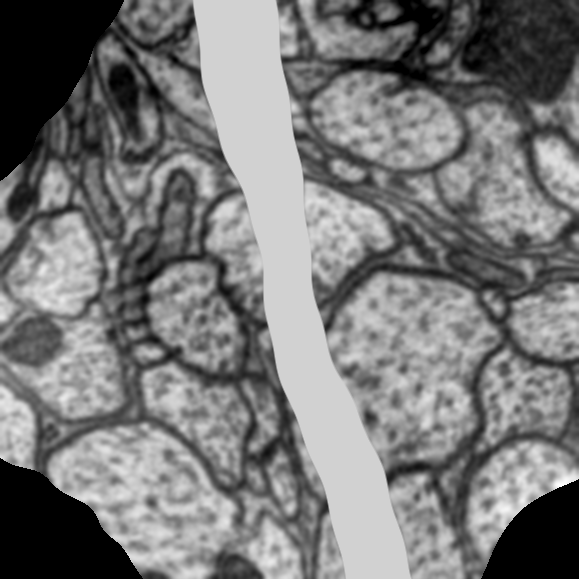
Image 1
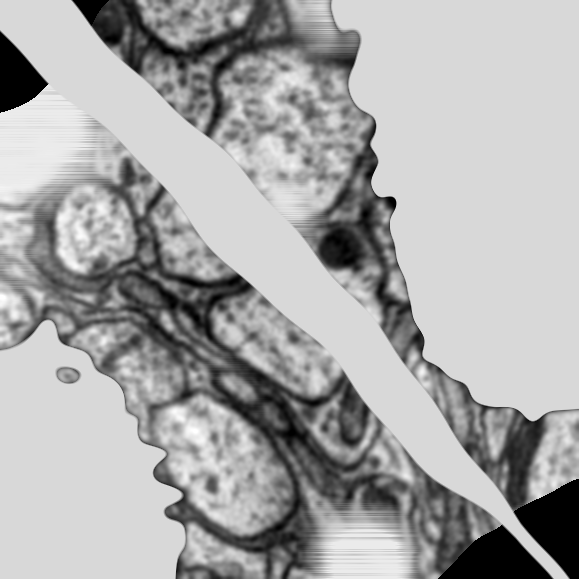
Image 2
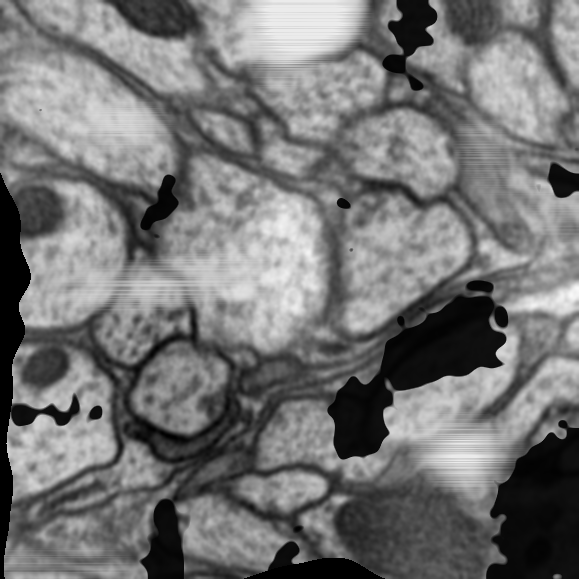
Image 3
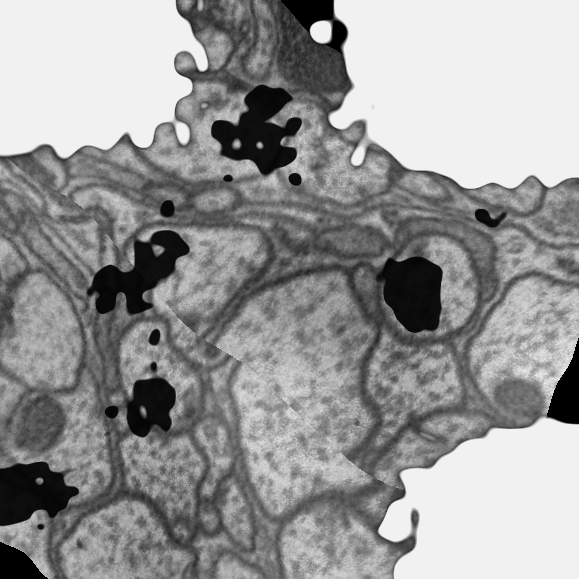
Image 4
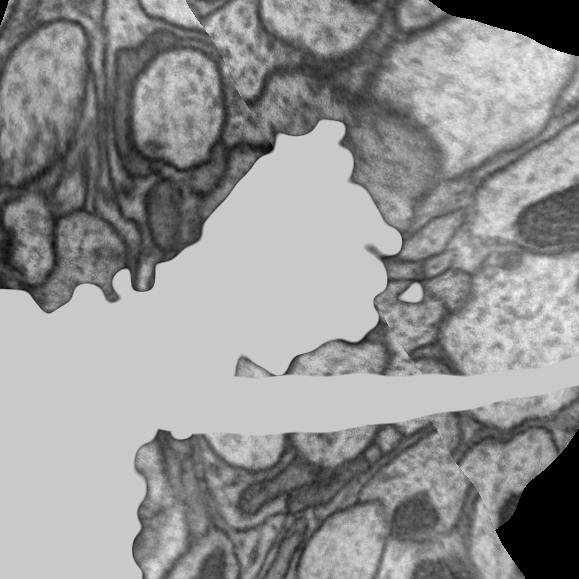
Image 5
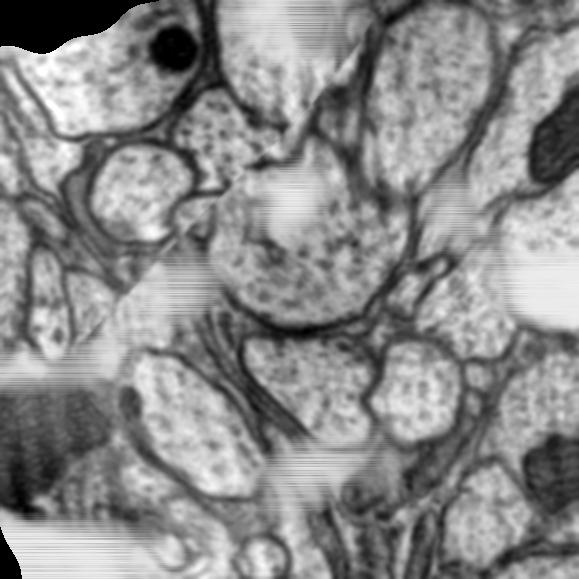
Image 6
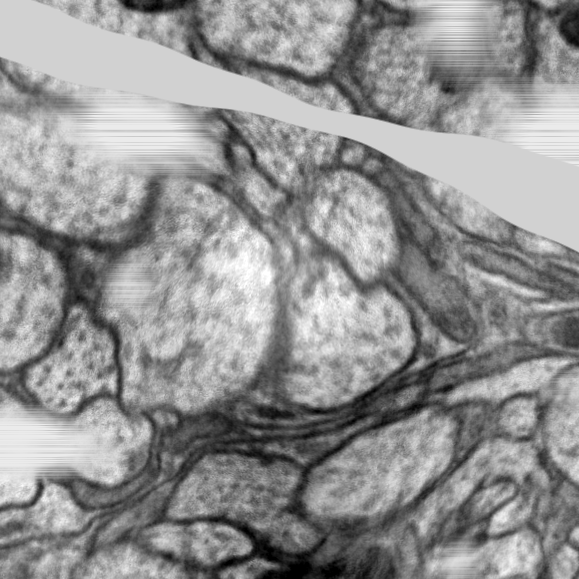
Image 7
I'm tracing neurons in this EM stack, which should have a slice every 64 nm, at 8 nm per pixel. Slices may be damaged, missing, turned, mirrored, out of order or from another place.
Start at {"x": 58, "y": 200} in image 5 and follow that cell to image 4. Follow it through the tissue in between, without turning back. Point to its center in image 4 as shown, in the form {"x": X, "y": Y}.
{"x": 414, "y": 179}

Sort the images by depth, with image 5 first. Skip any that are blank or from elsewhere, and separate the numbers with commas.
5, 2, 4, 1, 3, 7, 6

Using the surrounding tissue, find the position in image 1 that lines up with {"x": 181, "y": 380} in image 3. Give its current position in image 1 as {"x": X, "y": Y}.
{"x": 553, "y": 324}

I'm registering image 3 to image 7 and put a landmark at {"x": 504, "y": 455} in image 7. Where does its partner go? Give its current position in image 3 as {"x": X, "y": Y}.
{"x": 568, "y": 378}

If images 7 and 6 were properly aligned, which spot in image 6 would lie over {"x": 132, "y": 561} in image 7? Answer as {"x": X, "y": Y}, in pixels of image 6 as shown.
{"x": 18, "y": 244}

